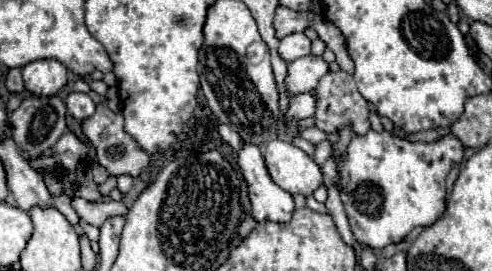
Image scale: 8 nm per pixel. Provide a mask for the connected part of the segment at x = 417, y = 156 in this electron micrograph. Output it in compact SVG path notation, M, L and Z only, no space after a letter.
M368 130L364 136L356 134L348 148L344 162L338 162L338 190L356 240L368 248L384 248L410 234L416 226L434 224L446 210L446 176L464 158L462 142L450 132L436 142L410 142L386 130Z

